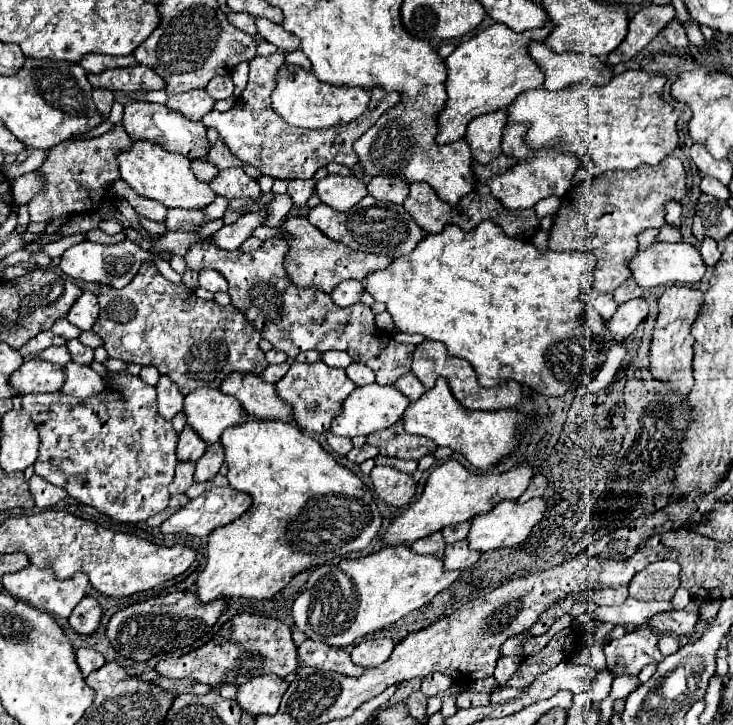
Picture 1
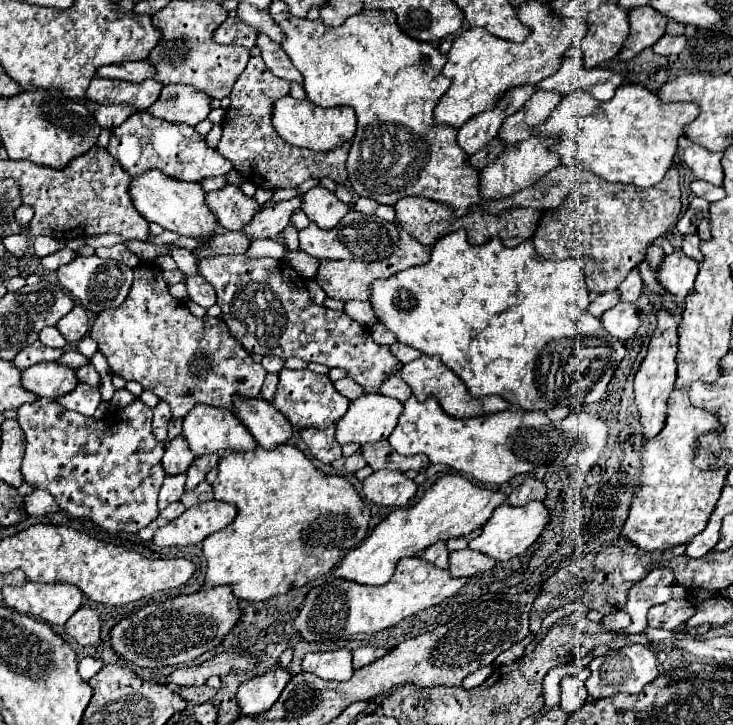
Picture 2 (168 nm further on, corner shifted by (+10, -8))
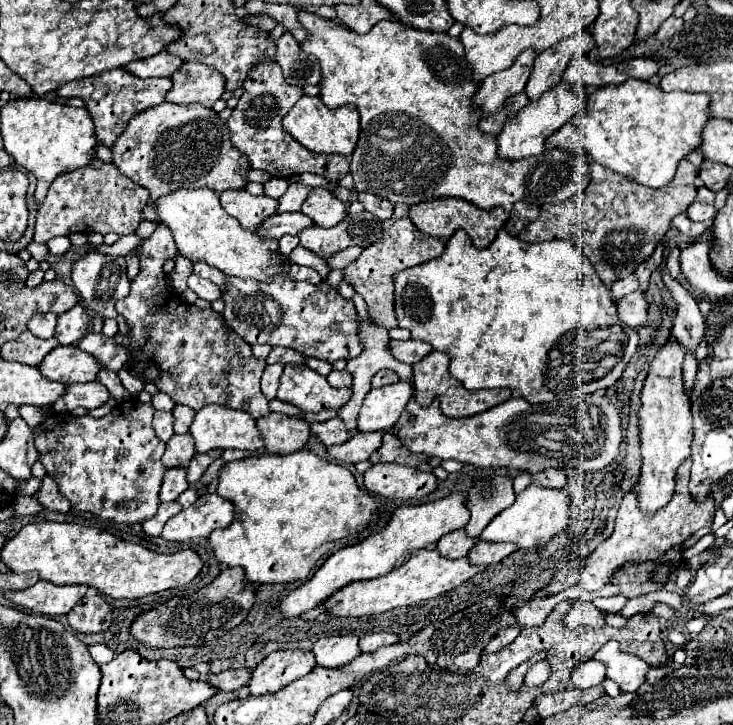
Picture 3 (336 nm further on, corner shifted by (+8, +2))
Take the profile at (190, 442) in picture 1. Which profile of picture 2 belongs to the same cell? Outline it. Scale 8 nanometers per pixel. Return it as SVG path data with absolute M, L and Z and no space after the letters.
M178 436L174 440L166 442L166 452L162 458L162 466L166 470L166 474L182 474L190 468L194 460L194 454L190 452L184 436Z

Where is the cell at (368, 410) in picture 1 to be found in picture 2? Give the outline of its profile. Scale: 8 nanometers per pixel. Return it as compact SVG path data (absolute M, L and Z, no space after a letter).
M362 394L350 402L348 412L336 422L338 444L378 442L392 434L402 414L402 404L382 394Z

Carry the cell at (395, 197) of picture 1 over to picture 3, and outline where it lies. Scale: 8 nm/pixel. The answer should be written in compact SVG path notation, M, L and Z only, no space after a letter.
M358 192L358 202L364 206L364 210L372 212L378 220L388 220L394 214L394 206L376 194L370 192Z

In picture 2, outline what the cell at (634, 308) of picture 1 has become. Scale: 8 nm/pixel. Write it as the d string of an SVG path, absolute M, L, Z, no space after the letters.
M618 302L614 308L602 314L602 326L618 340L628 340L640 326L638 310L630 302Z

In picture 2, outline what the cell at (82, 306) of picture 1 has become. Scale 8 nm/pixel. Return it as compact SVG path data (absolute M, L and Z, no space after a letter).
M74 306L56 326L68 342L80 342L90 330L90 318L82 306Z

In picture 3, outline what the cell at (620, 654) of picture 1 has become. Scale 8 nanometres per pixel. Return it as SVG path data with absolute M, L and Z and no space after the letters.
M616 642L604 644L594 658L606 664L606 678L614 680L620 686L620 692L634 694L644 684L644 676L650 670L642 658L622 652Z

